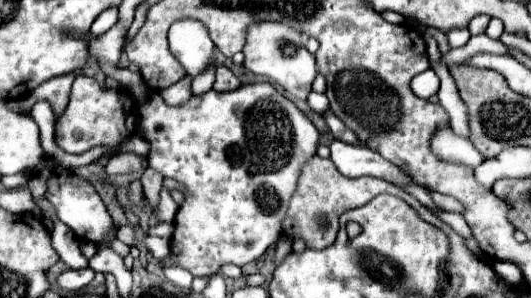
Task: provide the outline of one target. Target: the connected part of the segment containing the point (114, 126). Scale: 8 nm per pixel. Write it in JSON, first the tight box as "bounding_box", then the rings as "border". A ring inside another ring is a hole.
{"bounding_box":[56,74,136,154],"border":[[[78,74],[72,84],[66,112],[56,120],[56,142],[64,152],[84,154],[94,146],[114,148],[136,132],[136,128],[136,102],[128,92],[100,88],[94,78]]]}

